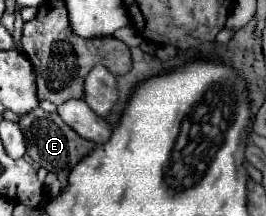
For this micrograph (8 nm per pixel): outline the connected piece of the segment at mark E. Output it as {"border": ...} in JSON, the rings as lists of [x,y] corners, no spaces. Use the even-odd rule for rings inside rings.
{"border":[[[33,109],[27,115],[19,117],[19,127],[25,135],[27,143],[27,155],[37,167],[45,167],[47,171],[55,173],[61,181],[61,185],[67,185],[67,175],[69,171],[95,147],[95,143],[81,139],[71,127],[67,127],[57,113],[45,113],[43,109]]]}

